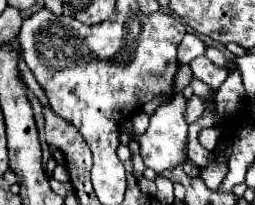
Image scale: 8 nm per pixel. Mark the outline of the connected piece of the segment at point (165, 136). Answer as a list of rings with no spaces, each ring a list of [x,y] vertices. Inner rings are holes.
[[[182,93],[173,95],[172,100],[159,106],[150,116],[149,126],[145,134],[137,136],[144,165],[155,170],[157,174],[163,170],[181,166],[185,162],[191,162],[187,152],[185,152],[185,148],[187,148],[185,140],[187,140],[187,128],[189,128],[185,122],[185,106],[187,106],[187,100]]]

